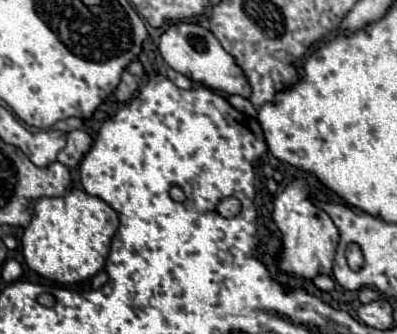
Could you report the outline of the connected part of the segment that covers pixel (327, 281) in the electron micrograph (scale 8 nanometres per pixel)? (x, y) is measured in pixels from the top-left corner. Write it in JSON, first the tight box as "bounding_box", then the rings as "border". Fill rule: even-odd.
{"bounding_box":[314,275,335,292],"border":[[[318,275],[314,280],[314,286],[322,292],[331,292],[335,288],[335,280],[330,275]]]}

